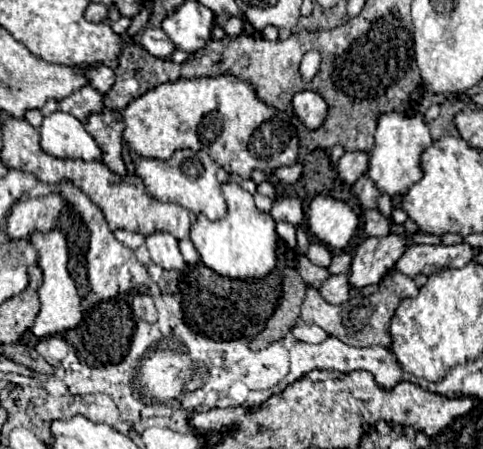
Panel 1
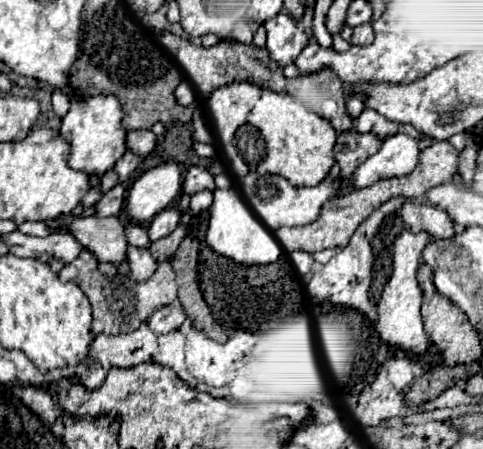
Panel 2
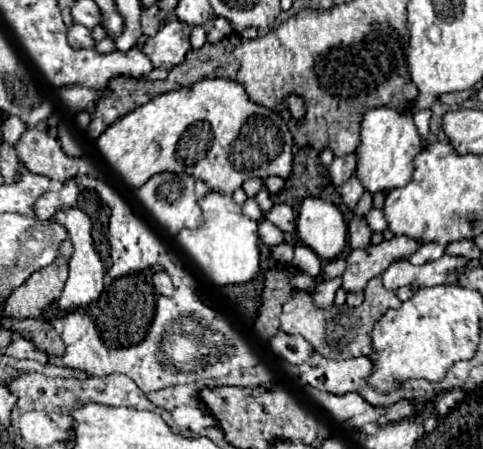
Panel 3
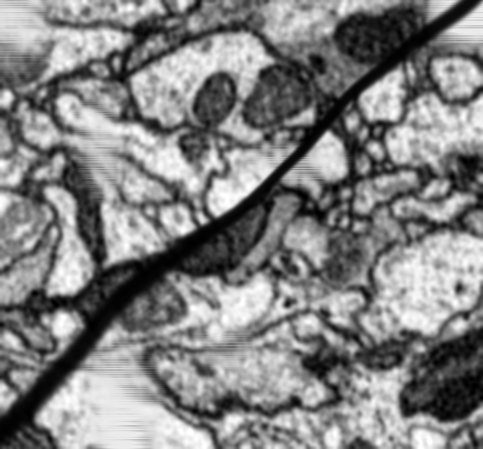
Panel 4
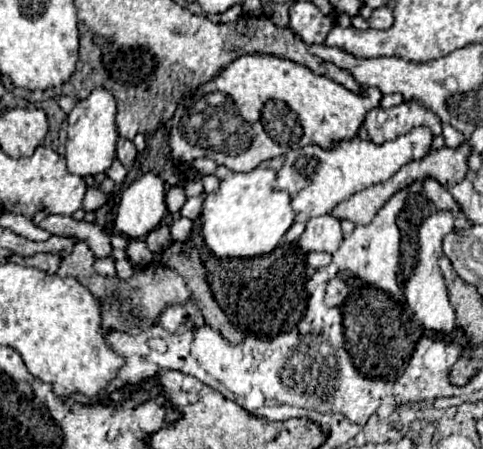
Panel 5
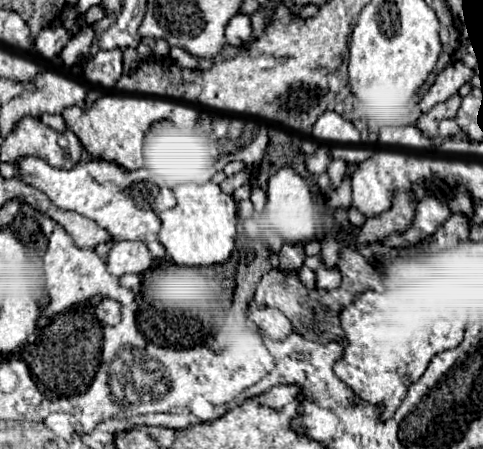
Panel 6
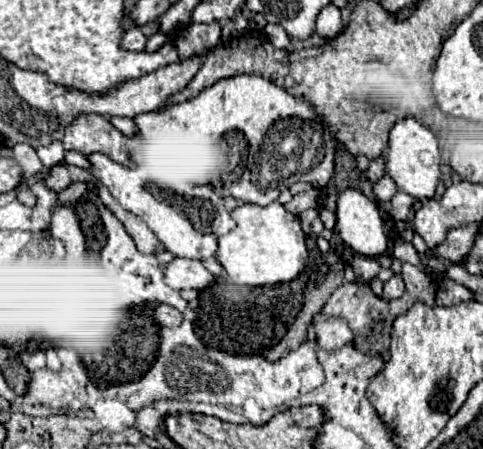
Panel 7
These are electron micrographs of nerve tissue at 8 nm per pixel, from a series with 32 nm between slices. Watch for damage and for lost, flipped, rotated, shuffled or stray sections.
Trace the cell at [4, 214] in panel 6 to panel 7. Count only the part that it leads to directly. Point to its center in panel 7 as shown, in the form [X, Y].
[75, 191]

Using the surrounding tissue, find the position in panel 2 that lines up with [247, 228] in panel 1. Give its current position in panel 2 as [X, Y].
[236, 211]

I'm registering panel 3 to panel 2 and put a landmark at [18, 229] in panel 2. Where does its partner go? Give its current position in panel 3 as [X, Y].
[441, 255]

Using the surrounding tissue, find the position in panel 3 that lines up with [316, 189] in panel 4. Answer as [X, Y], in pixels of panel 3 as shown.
[311, 264]

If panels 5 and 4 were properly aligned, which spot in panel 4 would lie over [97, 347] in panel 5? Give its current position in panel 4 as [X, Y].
[372, 305]

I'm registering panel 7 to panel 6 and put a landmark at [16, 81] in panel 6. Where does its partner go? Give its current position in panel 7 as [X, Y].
[83, 87]

